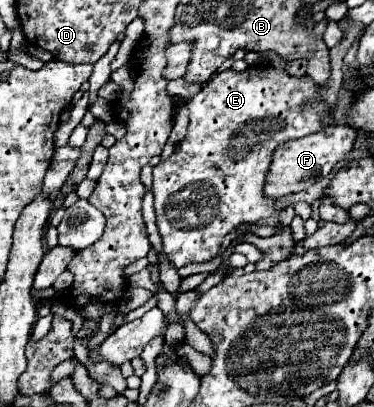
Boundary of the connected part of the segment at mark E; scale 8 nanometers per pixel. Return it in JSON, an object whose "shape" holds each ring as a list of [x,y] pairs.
{"shape":[[[254,65],[242,73],[228,69],[214,75],[212,81],[206,83],[192,101],[188,101],[188,109],[190,125],[186,137],[176,145],[178,151],[154,167],[154,207],[158,231],[164,241],[164,253],[176,269],[188,263],[212,261],[230,229],[240,223],[264,221],[274,213],[274,199],[266,199],[262,193],[272,151],[290,139],[306,137],[322,129],[322,113],[328,113],[328,107],[320,99],[310,77],[292,77],[270,65]]]}

